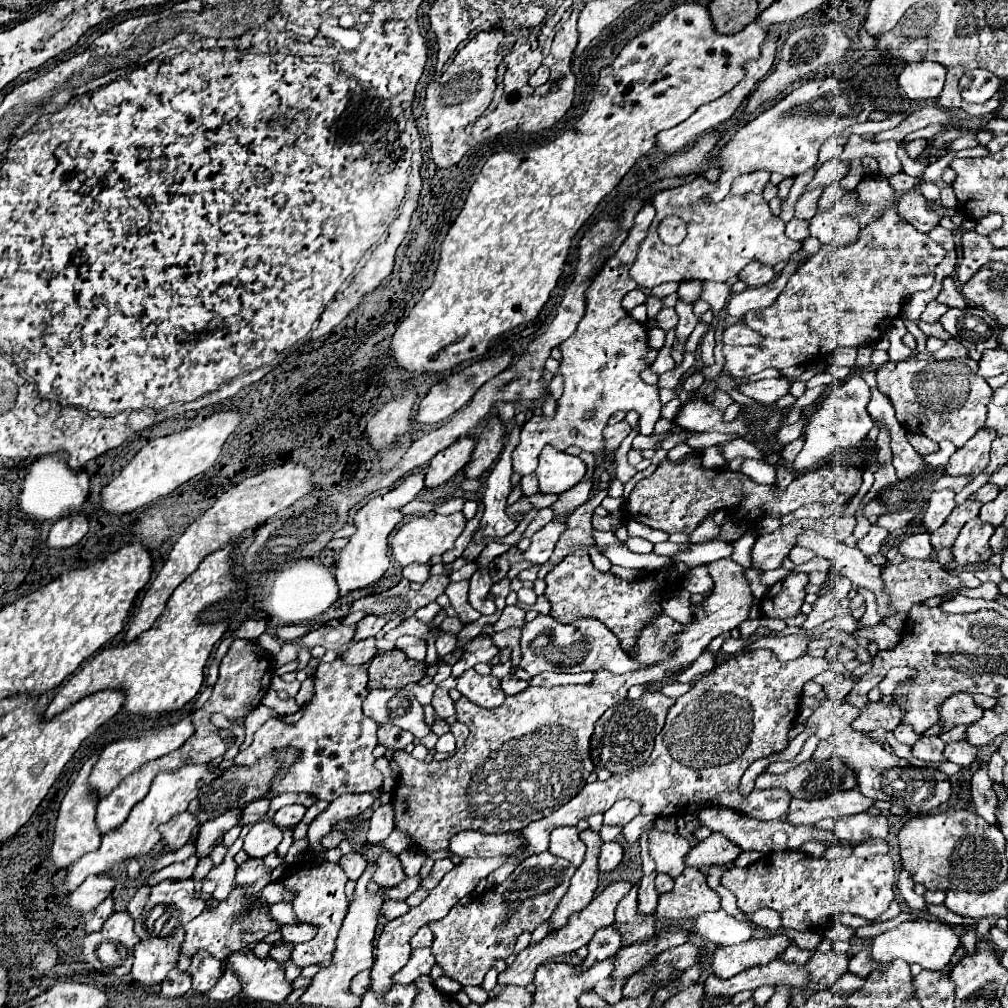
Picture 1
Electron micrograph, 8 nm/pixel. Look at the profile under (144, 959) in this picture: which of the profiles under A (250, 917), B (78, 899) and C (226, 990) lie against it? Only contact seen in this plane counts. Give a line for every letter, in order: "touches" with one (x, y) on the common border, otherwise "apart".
A: touches (185, 928)
B: apart
C: apart

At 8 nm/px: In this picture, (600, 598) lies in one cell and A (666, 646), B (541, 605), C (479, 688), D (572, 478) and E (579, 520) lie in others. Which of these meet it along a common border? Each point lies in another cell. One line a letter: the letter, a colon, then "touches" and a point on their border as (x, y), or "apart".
A: touches (642, 629)
B: touches (548, 602)
C: apart
D: apart
E: touches (557, 564)

